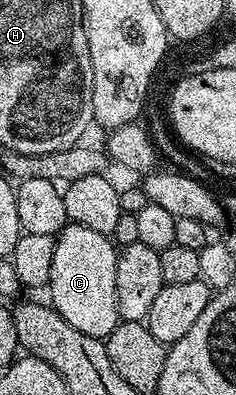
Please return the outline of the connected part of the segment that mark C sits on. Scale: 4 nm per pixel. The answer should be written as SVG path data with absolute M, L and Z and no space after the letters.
M70 223L56 236L52 273L48 284L49 302L54 310L80 333L105 340L119 325L116 305L116 265L118 251L105 235L96 229L84 229L84 225Z

